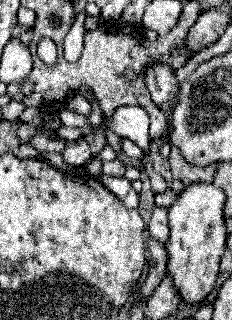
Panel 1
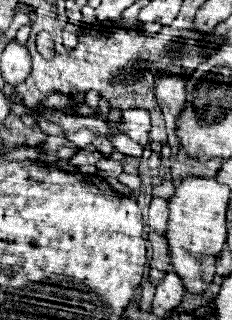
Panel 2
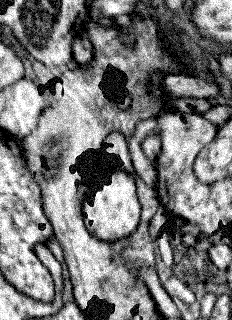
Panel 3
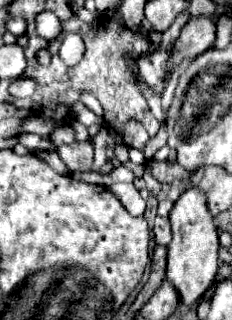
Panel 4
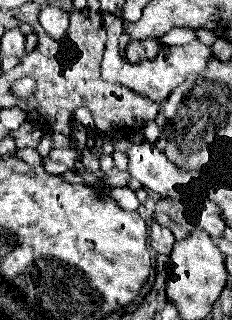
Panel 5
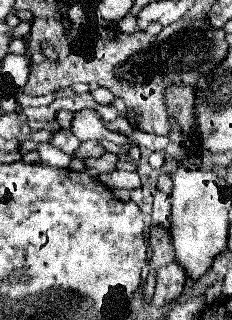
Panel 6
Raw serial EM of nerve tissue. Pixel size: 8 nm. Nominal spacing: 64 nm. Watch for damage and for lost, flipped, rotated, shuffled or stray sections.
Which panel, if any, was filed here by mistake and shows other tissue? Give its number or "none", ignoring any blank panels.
3

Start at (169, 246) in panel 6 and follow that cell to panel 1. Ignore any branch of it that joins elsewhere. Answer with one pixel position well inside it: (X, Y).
(158, 270)

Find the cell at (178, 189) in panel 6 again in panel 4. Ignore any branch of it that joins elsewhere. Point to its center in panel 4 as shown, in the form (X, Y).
(192, 253)

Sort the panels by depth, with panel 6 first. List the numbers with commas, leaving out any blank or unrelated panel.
6, 2, 1, 4, 5

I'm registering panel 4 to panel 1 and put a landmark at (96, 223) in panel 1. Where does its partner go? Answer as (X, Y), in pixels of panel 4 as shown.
(102, 225)

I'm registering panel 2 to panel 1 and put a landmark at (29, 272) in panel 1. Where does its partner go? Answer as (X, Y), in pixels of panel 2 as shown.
(28, 269)

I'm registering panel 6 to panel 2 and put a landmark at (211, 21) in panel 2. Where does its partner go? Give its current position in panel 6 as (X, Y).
(216, 26)

